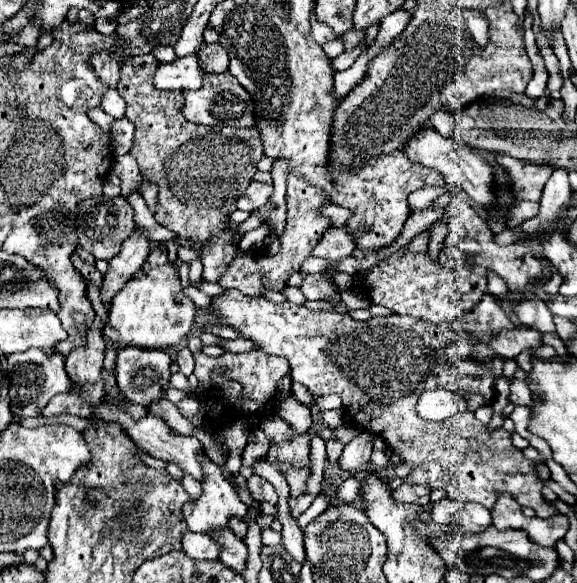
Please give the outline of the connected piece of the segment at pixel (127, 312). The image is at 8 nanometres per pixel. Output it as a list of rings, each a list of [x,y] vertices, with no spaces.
[[[152,244],[142,268],[132,276],[130,282],[126,282],[124,290],[120,290],[112,298],[110,320],[104,328],[104,338],[114,340],[118,348],[122,348],[124,344],[132,344],[140,348],[174,346],[190,332],[194,314],[196,314],[196,306],[190,298],[182,294],[178,270],[168,260],[166,246]]]

